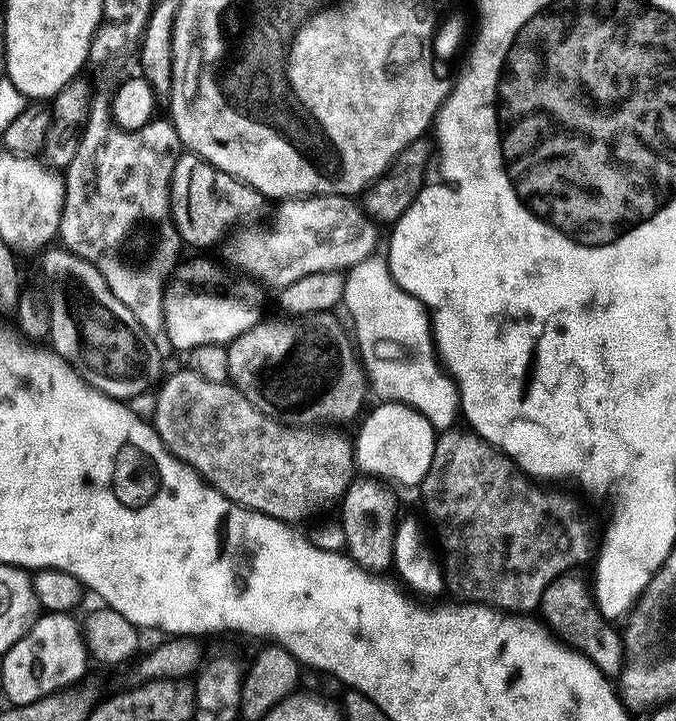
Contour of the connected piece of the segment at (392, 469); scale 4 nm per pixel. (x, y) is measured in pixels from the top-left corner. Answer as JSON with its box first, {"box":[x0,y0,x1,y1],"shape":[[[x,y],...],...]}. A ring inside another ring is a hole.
{"box":[354,402,437,489],"shape":[[[380,402],[377,405],[372,413],[369,411],[359,421],[360,433],[354,436],[356,467],[365,477],[415,489],[426,478],[426,470],[430,470],[437,429],[410,406],[395,402]]]}

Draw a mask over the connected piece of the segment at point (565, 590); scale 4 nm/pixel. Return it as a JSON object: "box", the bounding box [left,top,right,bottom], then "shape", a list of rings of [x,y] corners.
{"box":[538,574,624,677],"shape":[[[576,574],[560,576],[553,584],[546,586],[546,594],[542,594],[538,612],[539,615],[544,615],[543,623],[547,625],[556,640],[585,656],[604,676],[619,677],[624,669],[623,643],[616,642],[608,648],[607,642],[604,641],[606,622],[597,611],[593,595],[589,592],[585,581],[583,584]]]}

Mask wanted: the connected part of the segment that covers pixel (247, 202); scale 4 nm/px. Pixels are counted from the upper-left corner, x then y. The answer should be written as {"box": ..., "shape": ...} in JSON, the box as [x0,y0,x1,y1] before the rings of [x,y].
{"box":[172,151,262,248],"shape":[[[185,151],[178,158],[174,166],[172,175],[172,217],[176,223],[176,229],[180,231],[181,241],[192,248],[208,248],[211,244],[216,244],[243,216],[248,216],[251,212],[256,212],[260,208],[262,197],[260,193],[254,191],[248,184],[241,180],[235,180],[230,174],[218,170],[208,160],[203,160],[201,156],[194,152]]]}

